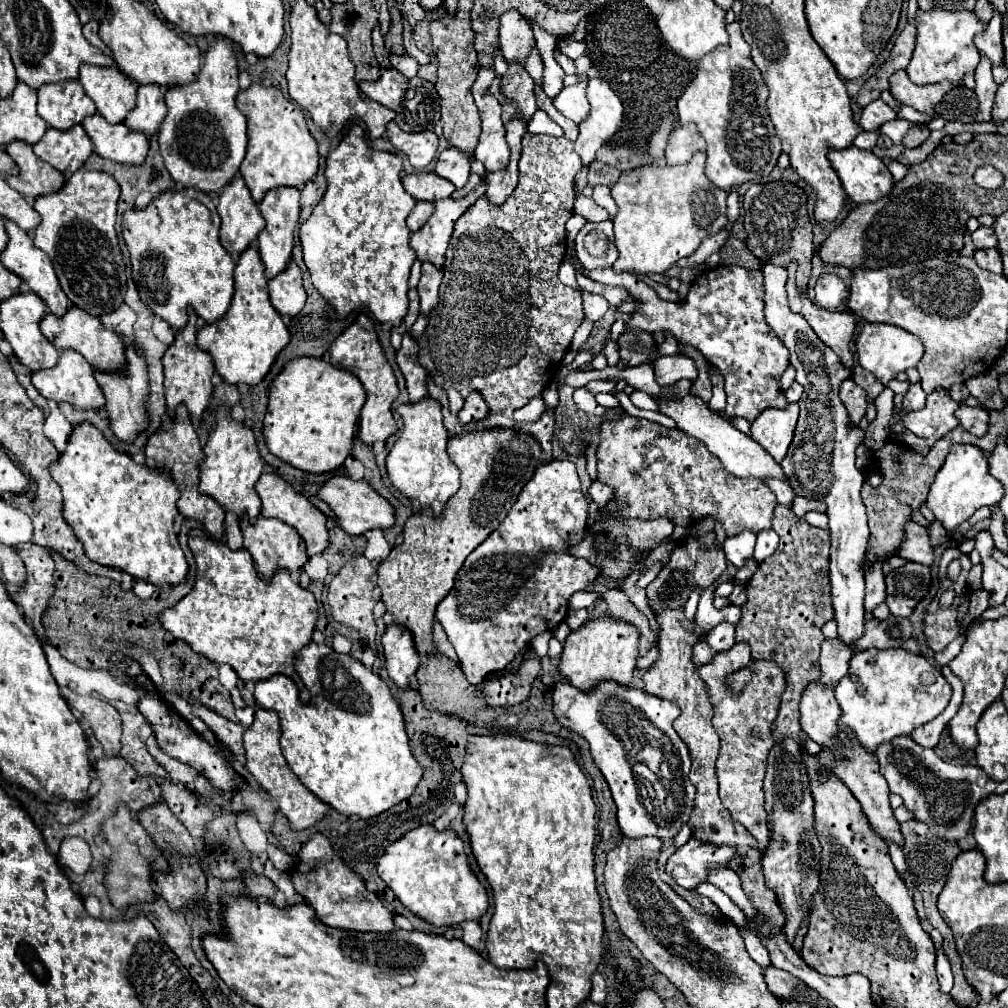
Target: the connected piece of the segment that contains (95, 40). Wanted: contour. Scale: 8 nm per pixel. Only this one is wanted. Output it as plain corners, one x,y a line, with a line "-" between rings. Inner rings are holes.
92,20
92,22
88,22
84,28
82,28
82,32
84,32
84,36
88,38
88,42
90,44
94,44
98,50
102,50
104,54
110,54
110,50
108,50
108,46
100,40
100,36
98,36
98,24

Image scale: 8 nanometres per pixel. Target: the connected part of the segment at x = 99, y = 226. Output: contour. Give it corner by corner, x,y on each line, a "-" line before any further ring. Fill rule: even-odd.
80,168
62,190
34,200
42,222
34,230
34,246
48,254
62,290
70,302
92,316
104,316
122,306
128,288
126,266
118,246
114,222
120,186
104,172

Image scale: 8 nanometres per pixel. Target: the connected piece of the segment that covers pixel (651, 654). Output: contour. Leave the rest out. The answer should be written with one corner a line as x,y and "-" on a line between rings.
654,646
654,648
652,648
652,650
650,650
645,656
640,656
640,658
638,658
636,668
638,668
638,670
646,670
646,668
650,668
650,666
656,662
658,656
658,648

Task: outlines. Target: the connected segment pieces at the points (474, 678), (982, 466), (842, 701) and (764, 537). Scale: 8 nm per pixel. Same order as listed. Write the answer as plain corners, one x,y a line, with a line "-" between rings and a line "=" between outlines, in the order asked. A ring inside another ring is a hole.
552,460
536,468
536,474
524,486
504,522
466,558
462,570
456,574
454,588
436,608
436,620
444,626
460,660
464,678
470,684
480,684
488,674
504,670
536,634
554,630
560,622
564,622
568,598
578,590
586,590
586,586
600,574
600,570
584,558
568,554
568,546
574,546
580,538
584,538
586,520
588,500
580,490
574,464
570,460
-
512,558
522,558
520,562
524,564
520,566
524,568
518,570
=
956,444
950,446
944,466
938,470
936,480
930,486
926,506
934,512
936,520
940,520
948,532
954,532
956,526
968,520
978,508
984,506
992,508
1000,502
1000,498
1002,498
1002,484
994,476
990,476
984,452
972,444
=
888,648
856,652
848,674
838,682
834,694
842,708
840,724
850,726
860,744
874,752
878,744
896,736
908,736
914,728
934,720
948,706
952,686
924,656
904,648
=
772,528
760,532
760,534
758,534
758,540
756,540
754,560
756,560
756,562
762,562
762,560
768,558
770,554
774,554
776,546
778,546
778,534
776,534

